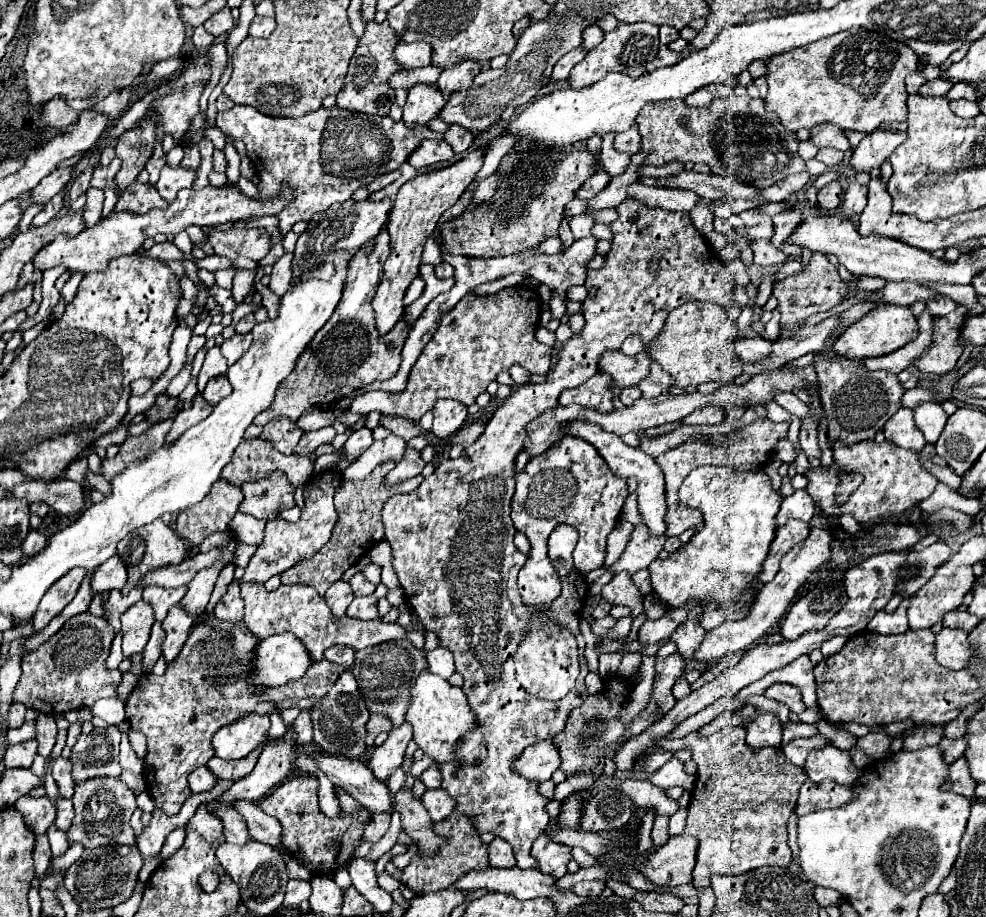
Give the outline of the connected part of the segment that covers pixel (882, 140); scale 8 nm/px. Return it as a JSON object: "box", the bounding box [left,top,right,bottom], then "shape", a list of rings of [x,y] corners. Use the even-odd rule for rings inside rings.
{"box":[850,130,904,172],"shape":[[[874,130],[862,138],[862,142],[852,150],[850,166],[854,172],[870,172],[874,168],[880,168],[882,162],[888,160],[888,156],[894,152],[898,144],[904,142],[904,134],[892,134]]]}

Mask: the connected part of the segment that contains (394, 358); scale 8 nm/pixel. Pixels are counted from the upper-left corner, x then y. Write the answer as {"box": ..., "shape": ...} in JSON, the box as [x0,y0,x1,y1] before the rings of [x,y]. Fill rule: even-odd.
{"box":[254,226,408,424],"shape":[[[386,226],[380,230],[380,234],[372,240],[372,250],[360,250],[348,264],[346,284],[344,284],[344,296],[340,304],[336,306],[330,320],[316,332],[312,338],[312,344],[302,352],[300,360],[296,362],[296,368],[290,372],[288,378],[282,380],[282,384],[276,390],[276,398],[254,418],[254,424],[268,424],[272,418],[286,416],[290,420],[296,420],[304,410],[312,410],[314,406],[326,408],[328,404],[336,402],[338,398],[350,394],[352,390],[372,384],[374,380],[388,380],[388,376],[396,374],[396,368],[400,366],[400,348],[408,336],[408,328],[404,320],[400,320],[390,332],[388,338],[380,338],[376,332],[374,316],[370,300],[376,292],[376,284],[380,282],[380,268],[384,260],[390,254],[390,234]]]}

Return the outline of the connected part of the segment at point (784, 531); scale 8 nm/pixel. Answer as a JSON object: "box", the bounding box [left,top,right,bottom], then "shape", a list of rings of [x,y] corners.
{"box":[760,520,810,584],"shape":[[[788,520],[788,524],[776,528],[776,536],[772,540],[772,548],[768,560],[764,560],[764,576],[760,576],[760,584],[770,582],[780,566],[780,560],[796,546],[808,538],[810,524],[802,520]]]}

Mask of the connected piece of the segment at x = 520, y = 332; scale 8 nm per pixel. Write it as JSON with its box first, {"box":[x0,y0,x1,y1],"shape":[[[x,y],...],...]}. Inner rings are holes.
{"box":[348,286,554,422],"shape":[[[508,286],[490,296],[466,294],[452,312],[442,316],[436,334],[414,364],[404,392],[366,392],[354,398],[348,410],[356,414],[378,410],[418,422],[424,412],[432,410],[438,398],[454,398],[466,406],[472,404],[476,396],[512,364],[524,366],[530,374],[546,374],[552,366],[554,350],[534,338],[540,304],[538,292],[526,286]]]}

